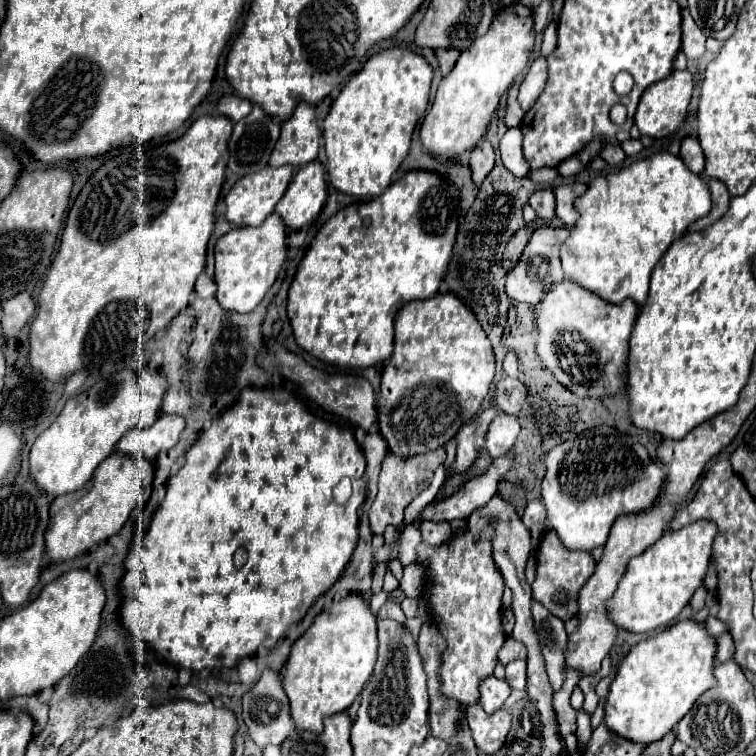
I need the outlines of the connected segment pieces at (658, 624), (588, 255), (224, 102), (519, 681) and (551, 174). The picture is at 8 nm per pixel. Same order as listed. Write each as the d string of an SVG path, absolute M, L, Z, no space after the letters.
M702 519L690 523L690 527L666 531L644 553L632 557L612 601L606 603L610 619L618 627L634 633L648 633L670 627L670 621L674 621L678 613L690 603L694 591L704 581L712 559L712 543L716 535L716 523Z
M656 153L650 159L632 163L626 169L620 169L606 177L596 177L590 183L588 191L576 199L576 209L580 213L580 219L560 249L566 279L614 305L626 299L644 305L654 265L670 247L670 243L686 233L690 223L710 213L710 193L702 177L690 173L678 155Z
M226 95L224 99L220 99L218 103L218 111L222 115L226 115L228 119L232 119L234 123L244 119L252 109L252 103L244 97L238 97L238 95Z
M512 661L506 665L506 681L512 689L526 689L526 661Z
M544 167L531 173L531 179L538 184L551 184L558 176L557 169Z

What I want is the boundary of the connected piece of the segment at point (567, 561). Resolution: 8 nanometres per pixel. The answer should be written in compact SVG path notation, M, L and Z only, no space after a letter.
M548 529L538 545L538 565L536 565L536 579L532 583L534 597L556 617L568 621L578 615L578 593L592 577L596 561L588 551L572 551L562 545L554 529Z

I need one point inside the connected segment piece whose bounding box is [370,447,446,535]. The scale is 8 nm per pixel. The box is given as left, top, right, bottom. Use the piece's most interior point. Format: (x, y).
(402, 478)

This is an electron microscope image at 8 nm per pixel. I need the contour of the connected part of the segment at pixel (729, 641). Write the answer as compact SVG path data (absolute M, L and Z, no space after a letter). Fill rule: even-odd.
M724 633L720 637L716 637L718 641L718 655L716 655L716 663L726 663L726 661L732 661L734 659L734 639L730 633Z

